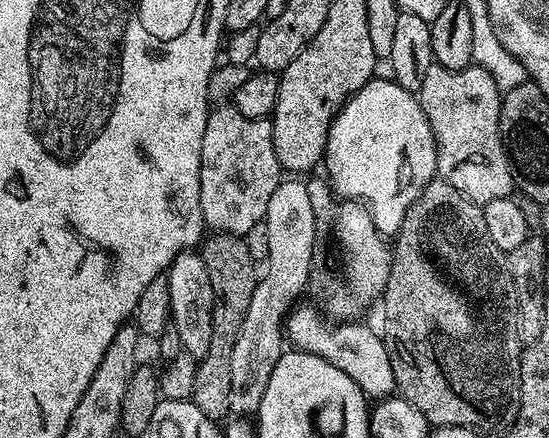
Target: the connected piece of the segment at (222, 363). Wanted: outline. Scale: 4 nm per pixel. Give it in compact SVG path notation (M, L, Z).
M212 232L199 245L198 255L202 262L206 262L206 274L210 274L210 286L214 290L214 327L210 347L204 356L199 357L196 366L191 401L198 406L198 410L202 410L202 414L221 418L224 415L227 417L230 412L230 362L238 351L234 346L238 330L246 318L246 310L250 310L250 298L254 298L258 261L250 256L245 237L231 236L225 232Z

